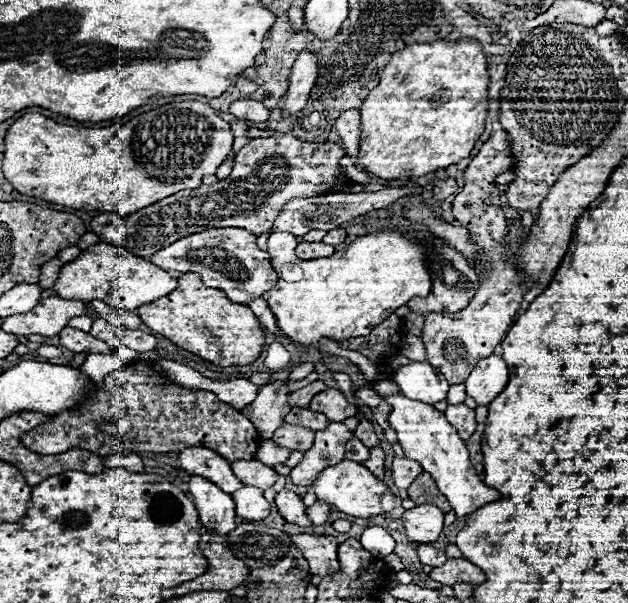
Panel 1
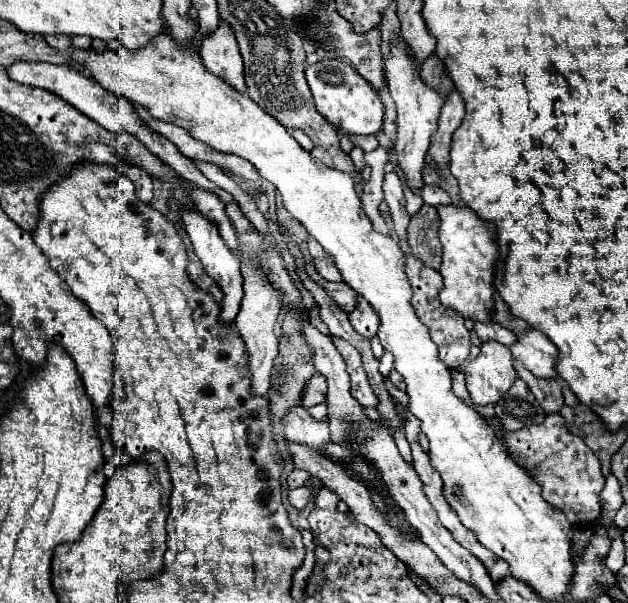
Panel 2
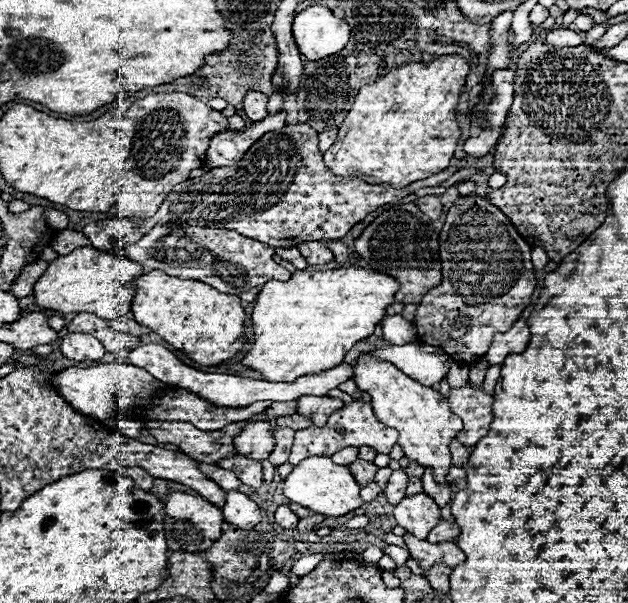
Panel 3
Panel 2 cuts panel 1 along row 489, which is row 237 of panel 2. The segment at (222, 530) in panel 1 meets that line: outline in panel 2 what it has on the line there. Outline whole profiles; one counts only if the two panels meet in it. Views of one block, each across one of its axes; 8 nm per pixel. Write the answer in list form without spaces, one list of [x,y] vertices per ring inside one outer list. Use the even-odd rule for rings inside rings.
[[[184,210],[182,212],[182,222],[184,222],[184,228],[192,240],[192,246],[194,246],[194,254],[200,258],[206,274],[218,282],[224,298],[220,302],[220,326],[228,326],[234,322],[238,310],[240,310],[240,300],[242,300],[242,274],[240,274],[240,264],[238,260],[230,254],[230,250],[226,248],[226,244],[222,242],[222,238],[218,236],[218,230],[212,222],[208,222],[206,218],[202,218],[198,212],[194,210]]]

